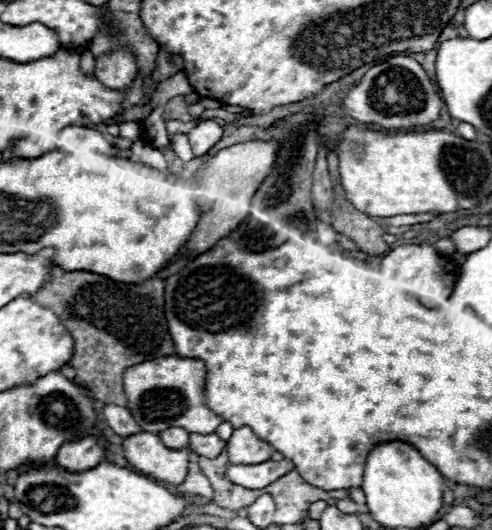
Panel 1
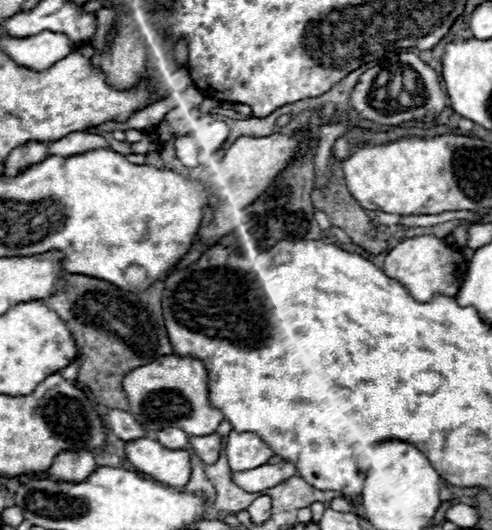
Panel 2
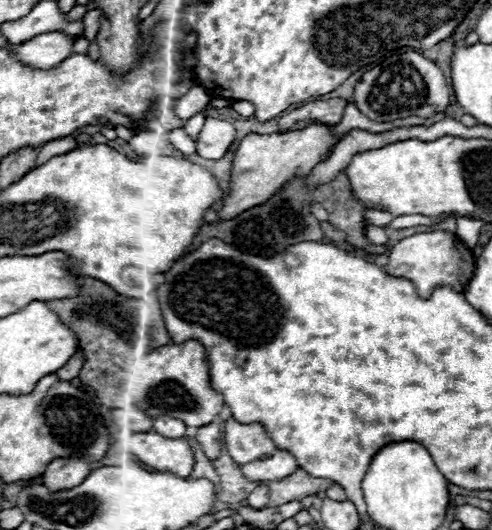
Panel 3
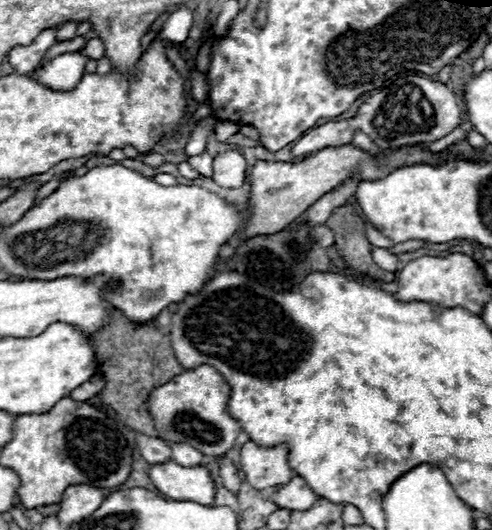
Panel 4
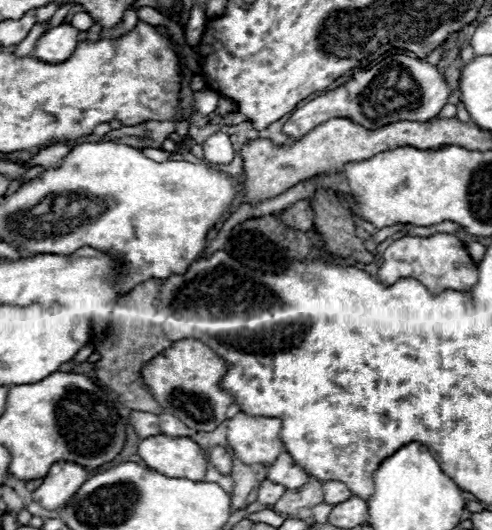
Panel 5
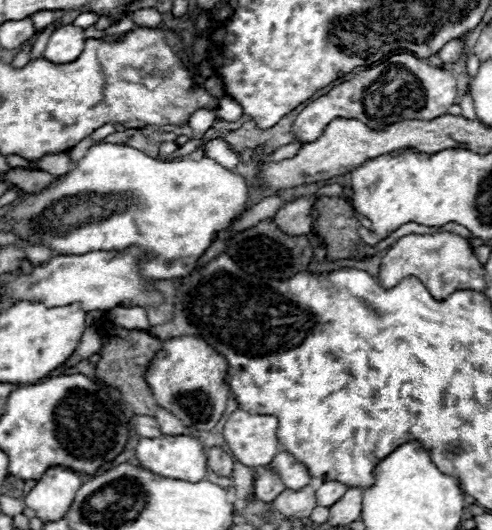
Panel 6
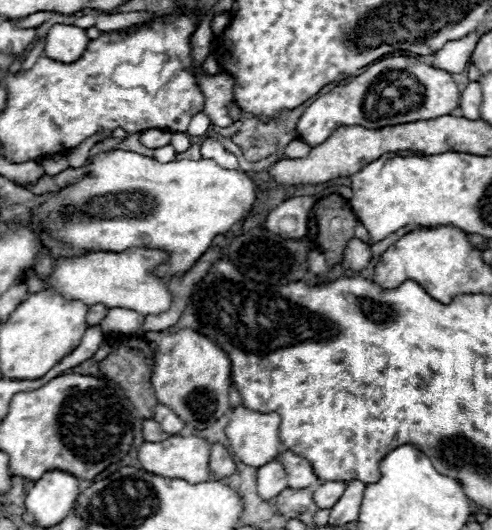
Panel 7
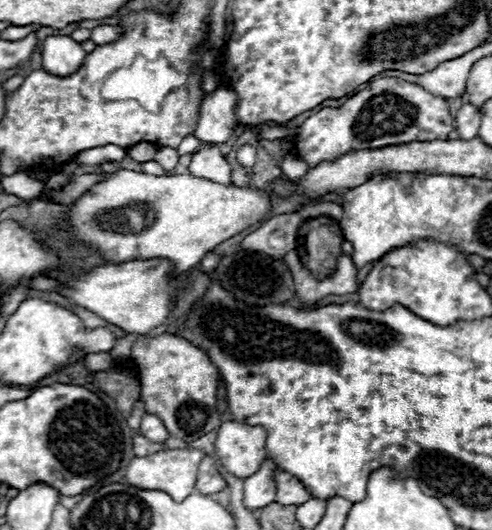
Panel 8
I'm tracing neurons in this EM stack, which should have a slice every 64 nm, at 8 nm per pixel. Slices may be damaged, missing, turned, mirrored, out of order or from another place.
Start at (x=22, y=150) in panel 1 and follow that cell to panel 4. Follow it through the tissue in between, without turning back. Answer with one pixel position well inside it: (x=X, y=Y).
(x=12, y=211)

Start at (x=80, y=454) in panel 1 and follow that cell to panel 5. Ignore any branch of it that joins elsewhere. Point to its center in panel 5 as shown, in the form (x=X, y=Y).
(x=65, y=477)

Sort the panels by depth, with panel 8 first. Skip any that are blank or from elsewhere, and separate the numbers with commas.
8, 7, 6, 5, 4, 3, 2, 1

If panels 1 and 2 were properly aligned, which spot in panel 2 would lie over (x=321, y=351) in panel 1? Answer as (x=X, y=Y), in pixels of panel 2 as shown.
(x=314, y=345)

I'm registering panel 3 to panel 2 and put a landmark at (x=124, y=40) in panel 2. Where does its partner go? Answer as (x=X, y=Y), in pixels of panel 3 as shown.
(x=120, y=41)

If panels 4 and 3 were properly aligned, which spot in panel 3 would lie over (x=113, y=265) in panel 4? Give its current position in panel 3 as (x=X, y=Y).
(x=100, y=244)

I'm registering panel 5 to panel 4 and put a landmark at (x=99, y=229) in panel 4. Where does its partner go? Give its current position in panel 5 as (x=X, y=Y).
(x=84, y=202)

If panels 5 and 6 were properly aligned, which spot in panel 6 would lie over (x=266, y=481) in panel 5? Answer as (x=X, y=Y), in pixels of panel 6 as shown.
(x=262, y=481)

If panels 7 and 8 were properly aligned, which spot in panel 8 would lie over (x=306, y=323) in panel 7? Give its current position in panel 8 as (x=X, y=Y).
(x=294, y=339)

